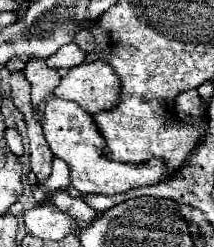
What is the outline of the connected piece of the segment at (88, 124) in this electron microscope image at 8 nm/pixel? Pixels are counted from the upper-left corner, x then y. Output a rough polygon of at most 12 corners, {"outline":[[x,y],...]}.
{"outline":[[48,98],[44,136],[84,194],[170,182],[164,160],[110,160],[78,104]]}

